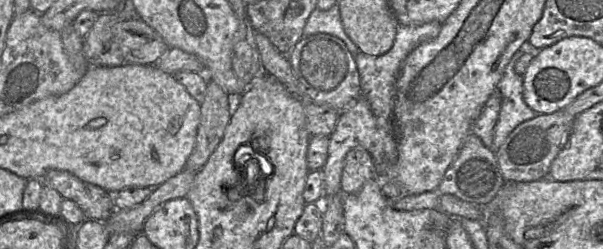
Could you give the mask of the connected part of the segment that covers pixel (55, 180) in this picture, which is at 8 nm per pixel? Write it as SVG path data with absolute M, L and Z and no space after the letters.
M49 170L40 178L60 193L63 199L73 200L87 219L105 222L115 210L114 194L63 170Z

